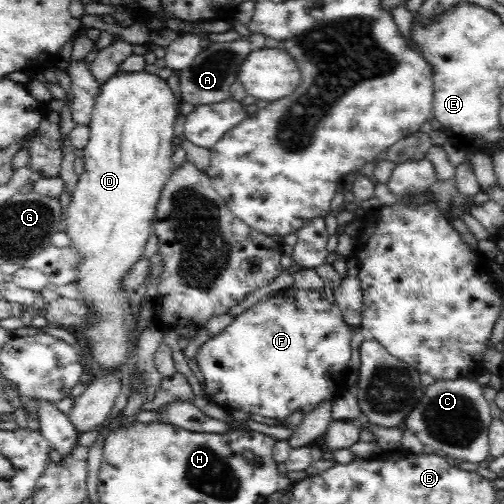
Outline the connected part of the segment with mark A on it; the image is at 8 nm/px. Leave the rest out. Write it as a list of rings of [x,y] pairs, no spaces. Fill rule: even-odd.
[[[249,34],[241,35],[230,42],[204,41],[200,52],[193,58],[192,64],[180,72],[180,98],[194,105],[220,103],[231,98],[230,86],[238,81],[240,66],[252,52]]]

